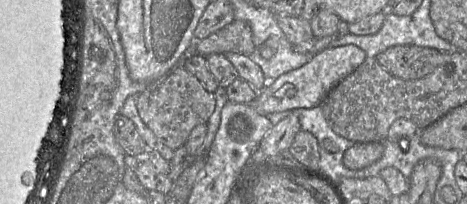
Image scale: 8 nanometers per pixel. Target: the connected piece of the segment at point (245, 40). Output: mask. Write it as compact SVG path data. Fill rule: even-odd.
M234 19L230 24L202 40L195 40L189 52L208 57L212 54L229 52L250 56L256 49L250 25Z

